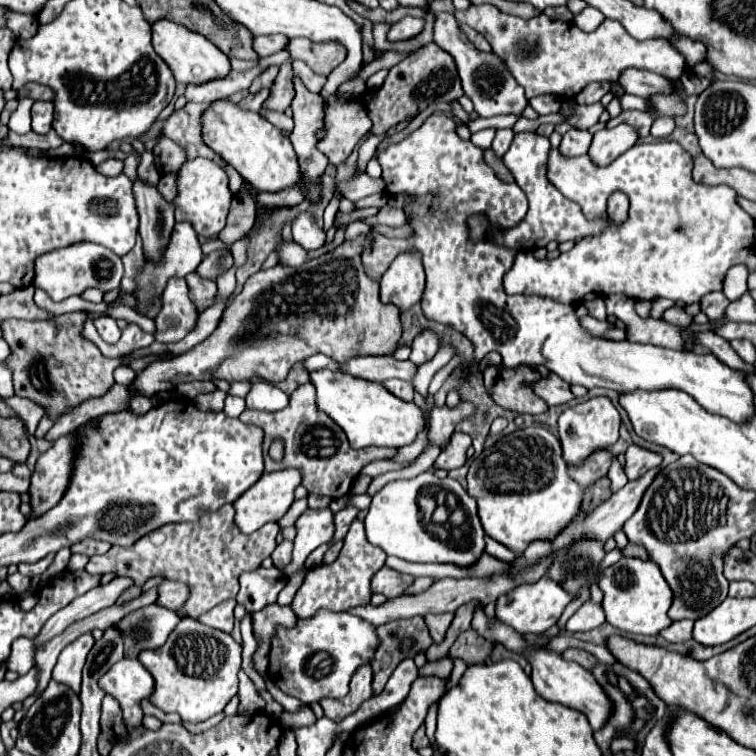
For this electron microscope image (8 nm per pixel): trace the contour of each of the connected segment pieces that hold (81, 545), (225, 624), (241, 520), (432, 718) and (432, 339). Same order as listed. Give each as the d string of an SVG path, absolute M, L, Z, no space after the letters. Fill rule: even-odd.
M83 539L71 547L73 553L83 553L83 555L97 555L97 553L107 553L111 549L111 543L97 541L97 539Z
M227 599L223 603L219 603L217 607L213 607L209 613L201 615L199 617L199 623L207 625L207 627L213 627L213 629L219 629L219 631L225 631L225 633L231 633L233 631L233 607L237 605L235 599Z
M281 469L281 471L273 471L273 473L263 473L261 479L251 487L251 491L245 491L233 505L235 505L235 523L239 523L239 529L243 533L253 533L259 527L263 527L265 523L273 521L277 523L287 509L291 507L293 499L295 499L295 489L301 485L303 475L297 469Z
M440 699L436 701L428 710L426 719L425 719L425 726L426 726L426 735L428 739L430 740L430 747L435 747L435 738L434 734L436 731L436 722L437 722L437 709L438 709L438 703Z
M423 331L415 341L413 341L413 347L411 347L411 361L415 365L423 365L427 361L431 361L435 357L440 347L440 341L435 333L431 331Z

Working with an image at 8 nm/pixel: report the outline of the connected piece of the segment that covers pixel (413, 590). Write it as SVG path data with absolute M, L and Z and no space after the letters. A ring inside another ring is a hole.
M417 577L415 581L413 581L413 585L411 587L407 587L405 589L405 595L417 595L417 593L423 593L427 587L431 587L433 585L433 581L429 579L429 577Z

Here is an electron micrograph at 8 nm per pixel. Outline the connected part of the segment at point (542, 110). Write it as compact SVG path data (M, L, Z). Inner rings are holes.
M540 95L529 100L531 107L539 113L539 115L549 115L549 113L557 113L561 107L561 101L555 99L555 95Z

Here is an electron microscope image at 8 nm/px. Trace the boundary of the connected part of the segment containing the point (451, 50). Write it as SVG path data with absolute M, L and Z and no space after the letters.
M439 13L435 21L435 43L447 51L457 65L459 77L463 81L463 91L465 95L473 101L475 111L481 117L493 117L493 115L521 115L523 109L527 107L527 97L523 87L511 79L511 73L507 67L503 67L503 61L493 55L493 53L483 53L473 47L473 43L459 31L459 25L453 15L449 13Z

